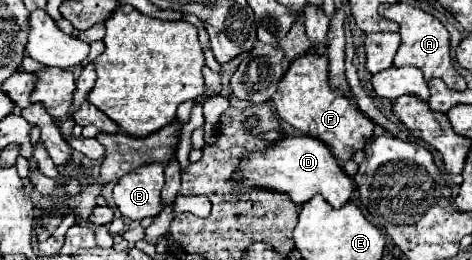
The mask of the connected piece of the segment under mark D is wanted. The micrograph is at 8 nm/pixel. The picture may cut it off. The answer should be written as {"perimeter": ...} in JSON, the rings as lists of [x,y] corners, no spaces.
{"perimeter":[[[306,135],[296,137],[284,137],[272,145],[268,145],[262,153],[248,155],[240,161],[238,169],[234,171],[232,179],[236,183],[242,183],[244,187],[256,187],[256,189],[268,189],[276,193],[286,193],[296,205],[302,205],[310,201],[316,193],[322,195],[332,207],[342,207],[352,197],[352,177],[348,177],[332,157],[330,149]]]}

